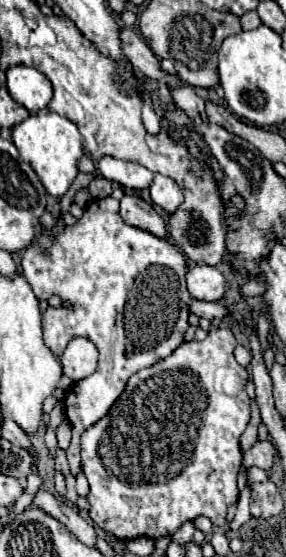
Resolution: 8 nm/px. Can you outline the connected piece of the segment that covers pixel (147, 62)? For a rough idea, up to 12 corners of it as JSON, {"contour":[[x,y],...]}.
{"contour":[[120,28],[122,54],[148,78],[182,86],[130,28]]}

